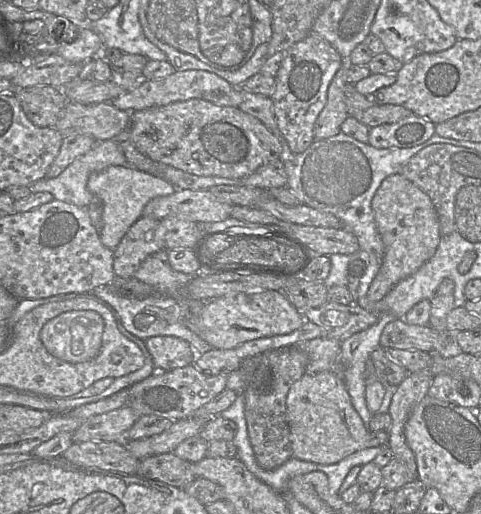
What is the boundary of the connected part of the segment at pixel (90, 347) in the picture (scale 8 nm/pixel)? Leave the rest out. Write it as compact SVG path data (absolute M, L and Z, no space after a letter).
M72 311L49 320L40 331L42 345L53 358L68 364L86 362L95 358L102 346L104 321L94 311Z

